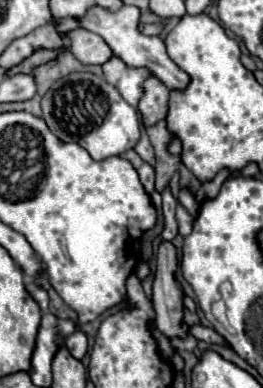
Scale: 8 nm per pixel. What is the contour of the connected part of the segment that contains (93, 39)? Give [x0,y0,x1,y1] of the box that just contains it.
[66,28,112,66]

